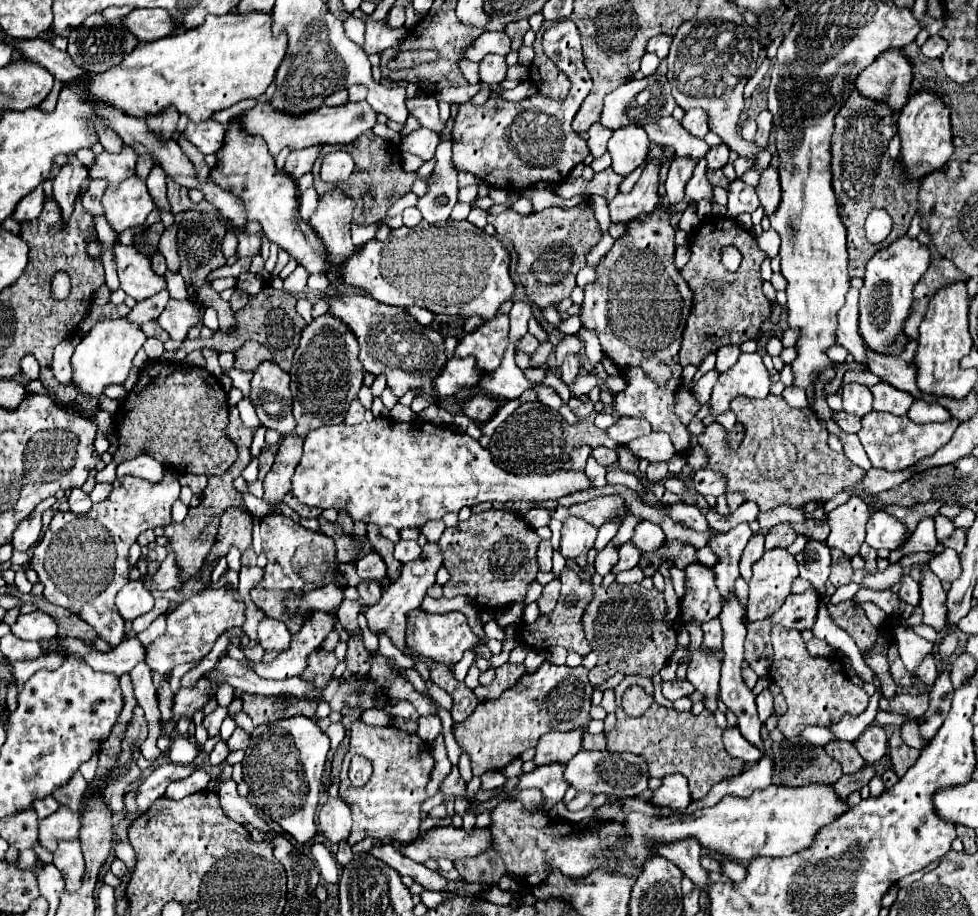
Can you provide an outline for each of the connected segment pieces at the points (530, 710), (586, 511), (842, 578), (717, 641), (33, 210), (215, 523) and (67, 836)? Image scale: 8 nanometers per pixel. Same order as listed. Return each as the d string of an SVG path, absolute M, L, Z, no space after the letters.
M543 662L537 672L523 674L511 690L505 690L499 698L481 702L471 718L455 724L453 734L461 750L469 752L473 776L481 776L487 770L501 770L509 762L517 760L527 748L535 748L537 740L553 730L585 730L591 722L591 696L593 684L587 678L585 666L557 666Z
M601 496L601 498L589 500L589 502L583 502L583 504L573 504L570 507L559 505L550 509L549 514L551 518L560 521L568 516L575 515L577 518L583 518L589 524L599 528L605 520L613 518L621 508L627 508L627 504L621 496Z
M833 550L831 552L833 556L833 564L831 564L831 584L835 588L843 586L843 584L849 584L851 582L851 576L853 576L853 568L851 568L851 562L847 558L847 554L843 554L841 550Z
M713 618L709 622L703 624L703 644L709 646L709 648L721 648L721 642L723 642L723 632L721 632L721 622L719 618Z
M37 186L31 194L27 194L27 198L21 198L19 206L17 206L15 212L13 212L13 218L15 218L17 222L33 220L37 214L41 214L41 210L43 210L43 200L45 200L43 186Z
M235 406L229 410L229 424L227 424L225 434L227 434L229 440L233 440L235 446L237 446L237 452L239 452L237 460L231 464L231 468L229 468L225 474L221 474L221 476L211 476L211 478L209 478L209 482L207 482L207 486L205 486L205 490L203 490L203 494L201 494L201 504L199 504L197 508L189 508L189 514L187 514L187 518L185 518L181 524L169 524L169 526L165 526L165 536L171 540L171 548L173 548L173 552L175 552L175 558L177 558L179 570L181 570L181 572L179 572L181 582L189 582L193 576L199 574L197 568L203 566L203 562L205 562L205 558L207 558L211 546L215 544L215 536L217 536L217 530L219 530L221 514L223 514L229 506L241 506L241 508L245 506L243 496L241 496L241 494L235 490L235 486L233 486L233 480L235 480L237 476L241 476L243 468L245 468L245 466L249 464L249 460L251 460L249 446L251 446L251 440L253 440L253 432L241 424L241 418L239 418L239 412L237 412Z
M59 806L59 810L45 820L39 822L39 844L53 852L59 840L75 840L81 830L81 812L73 812L67 806Z

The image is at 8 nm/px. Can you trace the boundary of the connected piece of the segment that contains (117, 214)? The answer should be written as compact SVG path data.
M131 176L121 184L107 184L101 204L105 208L107 222L117 234L141 226L155 208L145 182L137 176Z

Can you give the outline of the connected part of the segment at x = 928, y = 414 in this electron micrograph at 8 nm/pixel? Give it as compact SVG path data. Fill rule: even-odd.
M915 400L913 406L909 408L909 418L913 422L925 424L925 422L949 422L953 416L941 404L927 404L923 400Z

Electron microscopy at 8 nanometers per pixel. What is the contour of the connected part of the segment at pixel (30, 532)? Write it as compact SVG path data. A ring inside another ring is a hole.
M54 496L47 498L36 507L35 514L31 514L31 518L25 518L17 526L17 530L13 534L13 540L11 540L11 544L13 544L15 550L25 552L25 550L29 550L39 540L39 534L41 534L43 528L43 512L51 508L56 501L57 499Z

